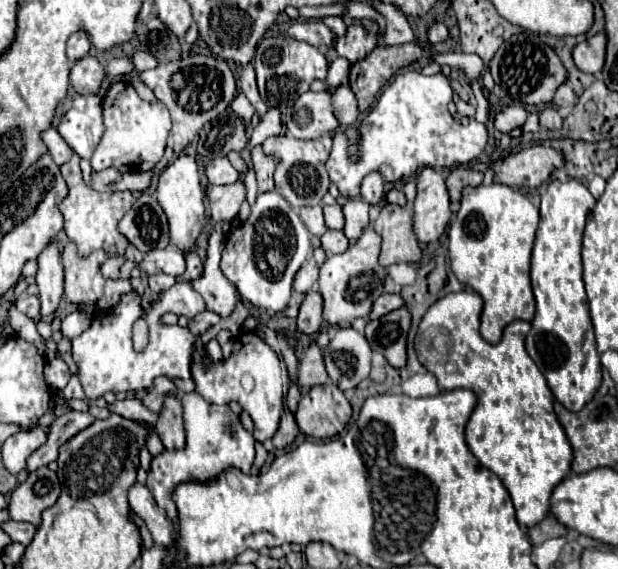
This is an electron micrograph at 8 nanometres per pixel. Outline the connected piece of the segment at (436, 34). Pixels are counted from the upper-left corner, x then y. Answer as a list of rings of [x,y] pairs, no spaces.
[[[434,23],[430,27],[430,33],[428,33],[430,43],[440,43],[440,41],[446,41],[448,37],[450,37],[450,31],[448,31],[448,27],[444,23]]]

